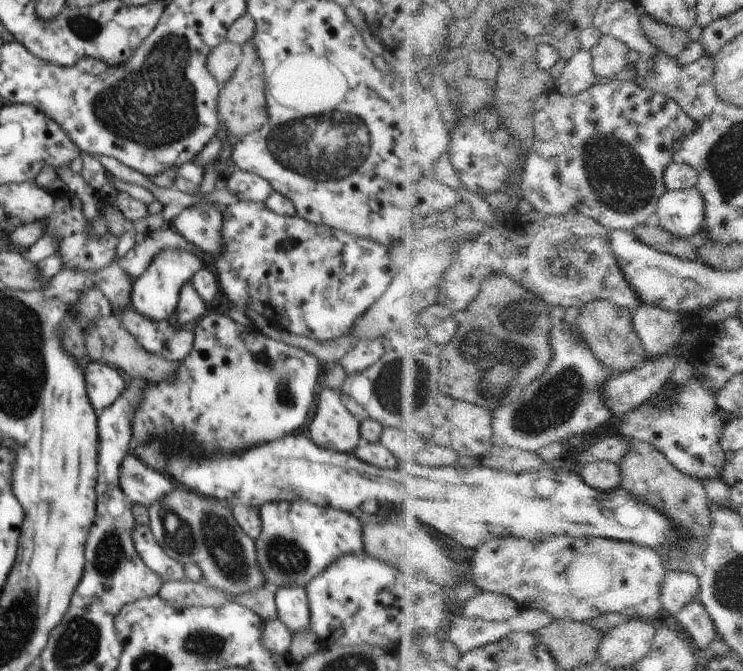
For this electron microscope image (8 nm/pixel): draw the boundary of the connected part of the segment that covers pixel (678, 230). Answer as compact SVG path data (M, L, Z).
M698 187L668 191L658 212L660 224L677 237L686 239L702 233L707 219L707 202Z

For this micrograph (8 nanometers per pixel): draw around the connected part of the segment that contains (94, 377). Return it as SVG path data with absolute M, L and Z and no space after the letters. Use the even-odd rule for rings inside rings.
M87 360L83 364L83 375L86 376L86 392L94 412L102 412L114 404L126 387L118 369L107 364Z

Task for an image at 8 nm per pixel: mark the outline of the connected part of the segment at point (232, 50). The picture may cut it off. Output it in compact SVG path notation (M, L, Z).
M224 40L209 52L205 66L216 78L219 88L222 88L233 76L242 58L242 46Z

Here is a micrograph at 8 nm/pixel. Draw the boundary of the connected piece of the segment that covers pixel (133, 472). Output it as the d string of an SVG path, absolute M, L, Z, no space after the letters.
M127 454L122 459L118 478L120 488L127 498L146 508L171 493L176 483L160 470L144 464L141 458L136 458L134 454Z

